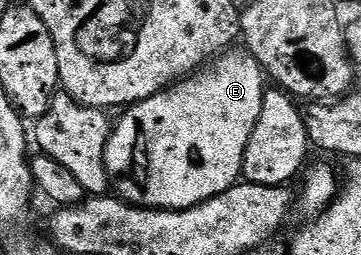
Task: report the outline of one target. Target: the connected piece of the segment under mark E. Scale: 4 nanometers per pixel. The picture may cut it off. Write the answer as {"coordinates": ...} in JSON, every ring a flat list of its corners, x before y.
{"coordinates":[[226,51,201,66,192,75,172,84,160,93,149,97,145,101,138,101,136,105,128,106,121,117,121,122,112,126,109,142,105,148,105,170,109,176,112,192,122,201,131,205,141,206,142,209,190,209,223,191,238,184,243,167,243,155,247,151,247,143,251,139,251,131,255,131,255,123,259,123,259,111,263,111,263,99,267,88,267,77,261,64,247,51,233,53]]}

